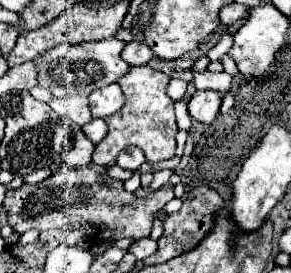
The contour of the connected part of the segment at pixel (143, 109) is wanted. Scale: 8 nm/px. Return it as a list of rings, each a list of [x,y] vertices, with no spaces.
[[[149,65],[129,67],[127,75],[119,79],[119,85],[125,95],[125,105],[115,115],[109,115],[105,119],[109,133],[99,145],[95,145],[95,155],[93,155],[95,165],[113,163],[117,155],[127,147],[141,147],[147,163],[159,163],[175,155],[177,123],[173,113],[173,101],[165,93],[169,79],[171,79],[169,75],[165,75],[163,71],[155,71]]]

